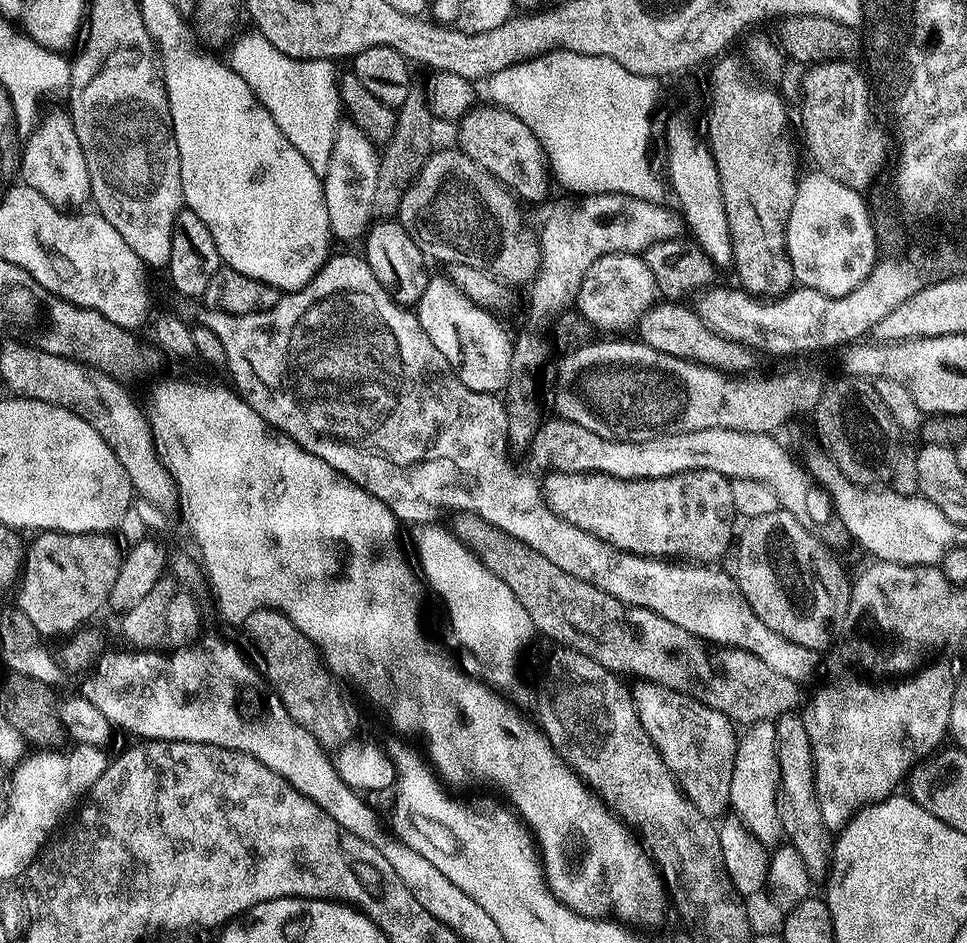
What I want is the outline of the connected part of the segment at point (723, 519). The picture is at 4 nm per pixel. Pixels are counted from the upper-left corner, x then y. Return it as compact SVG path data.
M690 470L682 474L674 474L666 478L654 478L653 480L618 480L613 476L598 476L595 474L570 474L568 472L552 472L545 475L542 480L542 491L548 505L566 522L578 526L578 530L586 530L602 542L613 544L615 548L621 548L623 552L633 552L635 556L651 556L653 558L679 558L684 562L695 562L705 566L715 565L734 544L734 530L732 532L732 519L737 519L734 497L731 494L732 481L722 474L714 474L714 470Z

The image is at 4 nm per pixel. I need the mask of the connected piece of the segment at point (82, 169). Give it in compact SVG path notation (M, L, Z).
M62 110L54 116L46 116L37 123L27 140L24 157L18 160L23 183L41 192L57 208L76 210L87 205L92 195L90 170L86 166L82 142L78 142L78 134L74 134L72 117Z

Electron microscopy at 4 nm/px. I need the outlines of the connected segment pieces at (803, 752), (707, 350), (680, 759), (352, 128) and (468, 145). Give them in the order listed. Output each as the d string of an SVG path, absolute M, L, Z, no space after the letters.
M789 714L775 719L776 757L780 767L780 795L776 798L778 814L782 822L787 843L802 854L806 870L813 881L820 882L828 875L828 865L832 859L833 833L822 822L822 810L816 797L816 779L812 765L812 743L806 720L800 714Z
M657 302L652 305L646 314L634 325L635 335L639 343L650 346L662 354L670 354L674 358L683 360L696 360L729 374L738 374L749 369L754 359L753 353L743 345L735 344L732 340L709 331L708 327L700 321L700 316L684 302Z
M637 679L630 691L646 734L650 734L685 798L694 802L703 816L723 817L730 808L730 778L736 765L738 735L733 722L686 693L648 680Z
M351 122L341 123L336 131L330 164L323 175L324 201L333 237L337 241L359 241L371 227L374 215L374 197L378 186L378 148L372 139Z
M492 102L486 104L485 108L474 106L466 115L460 117L458 121L458 127L460 127L458 147L460 151L466 153L478 166L485 168L492 177L515 193L521 201L542 199L548 192L548 176L544 173L544 166L546 170L546 155L541 148L539 138L532 133L530 126L526 126L525 122L522 122L522 118L516 117L507 109Z

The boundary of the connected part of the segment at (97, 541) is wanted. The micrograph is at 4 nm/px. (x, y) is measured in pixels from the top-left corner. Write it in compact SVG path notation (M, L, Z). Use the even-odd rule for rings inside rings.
M41 532L31 537L14 604L34 622L44 638L67 637L87 625L91 621L88 619L109 603L122 561L122 551L112 539L111 535L99 532Z

